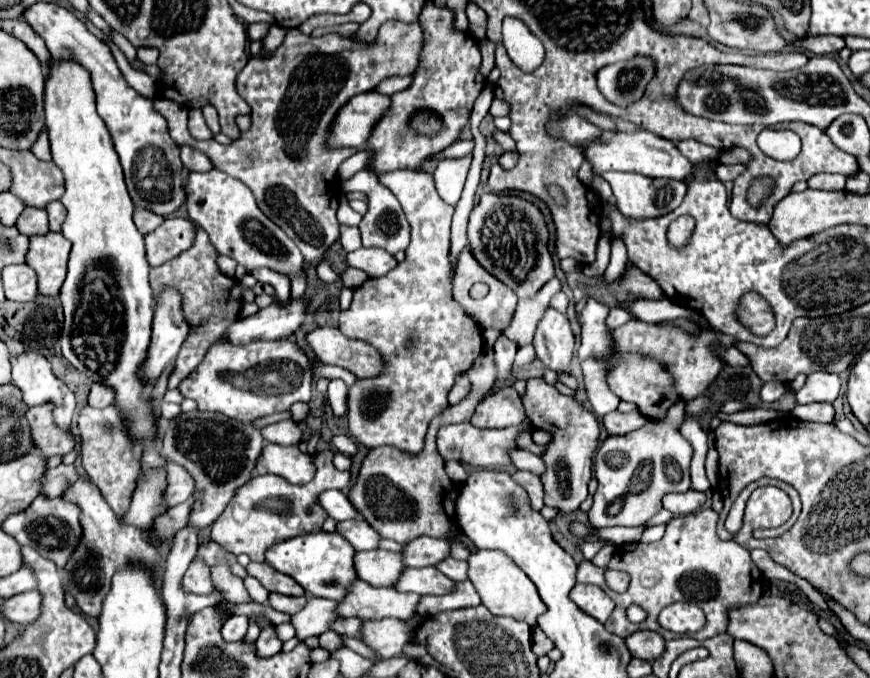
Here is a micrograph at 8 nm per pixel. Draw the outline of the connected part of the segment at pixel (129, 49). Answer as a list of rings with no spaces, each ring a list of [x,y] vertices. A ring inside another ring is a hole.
[[[112,31],[111,37],[114,41],[114,43],[123,51],[124,55],[128,59],[128,61],[131,63],[133,62],[137,55],[136,55],[136,48],[124,37],[121,33],[118,33],[117,31]]]

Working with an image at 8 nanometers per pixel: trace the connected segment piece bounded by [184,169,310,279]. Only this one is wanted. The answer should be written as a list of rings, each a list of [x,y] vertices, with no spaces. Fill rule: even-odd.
[[[212,169],[206,173],[188,173],[184,193],[188,217],[208,233],[210,243],[220,255],[244,265],[246,271],[268,267],[288,279],[310,277],[310,269],[296,243],[258,209],[252,191],[244,187],[244,183]]]

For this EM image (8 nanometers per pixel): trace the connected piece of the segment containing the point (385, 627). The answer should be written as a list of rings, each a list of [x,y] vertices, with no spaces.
[[[380,619],[362,623],[362,641],[382,661],[400,653],[408,639],[412,639],[412,627],[404,625],[400,619]]]

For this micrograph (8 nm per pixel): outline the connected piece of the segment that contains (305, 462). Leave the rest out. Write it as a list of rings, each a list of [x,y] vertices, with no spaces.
[[[266,443],[258,457],[256,473],[274,473],[290,483],[308,483],[316,473],[316,465],[308,453],[300,451],[299,445],[282,446]]]

